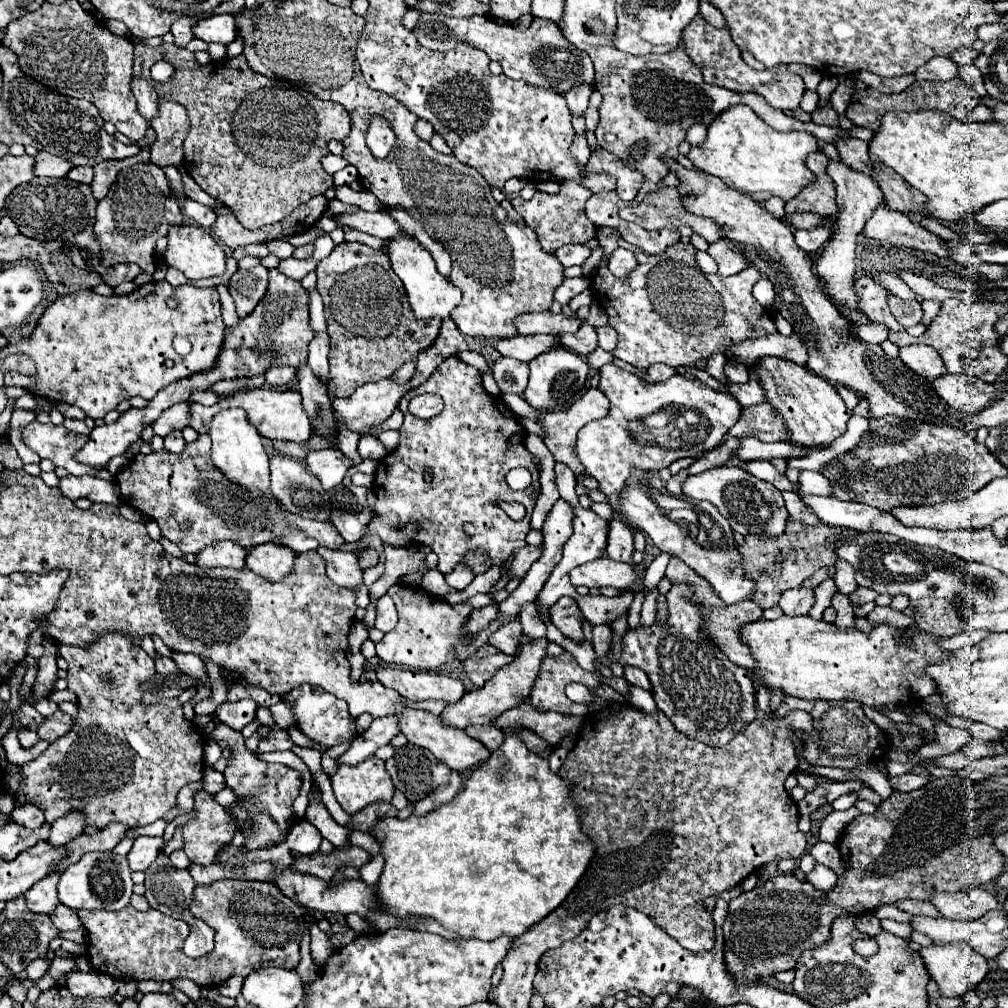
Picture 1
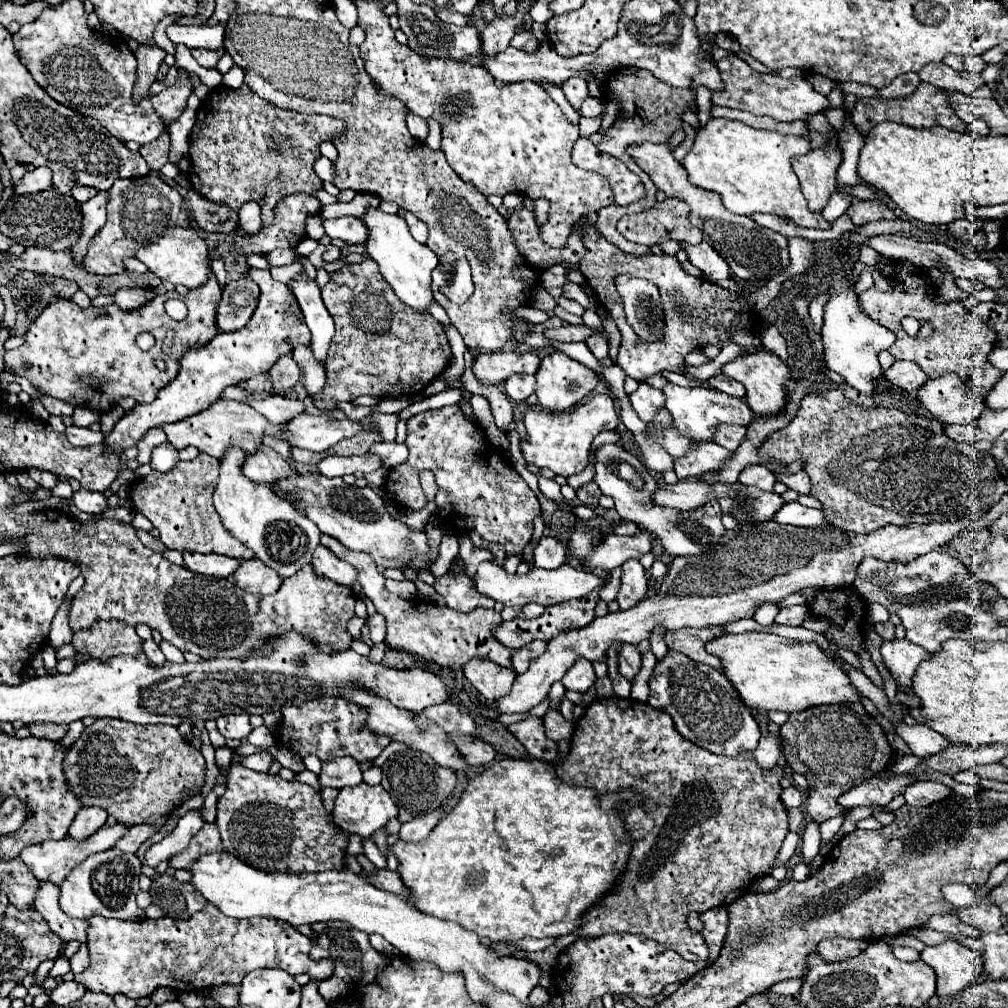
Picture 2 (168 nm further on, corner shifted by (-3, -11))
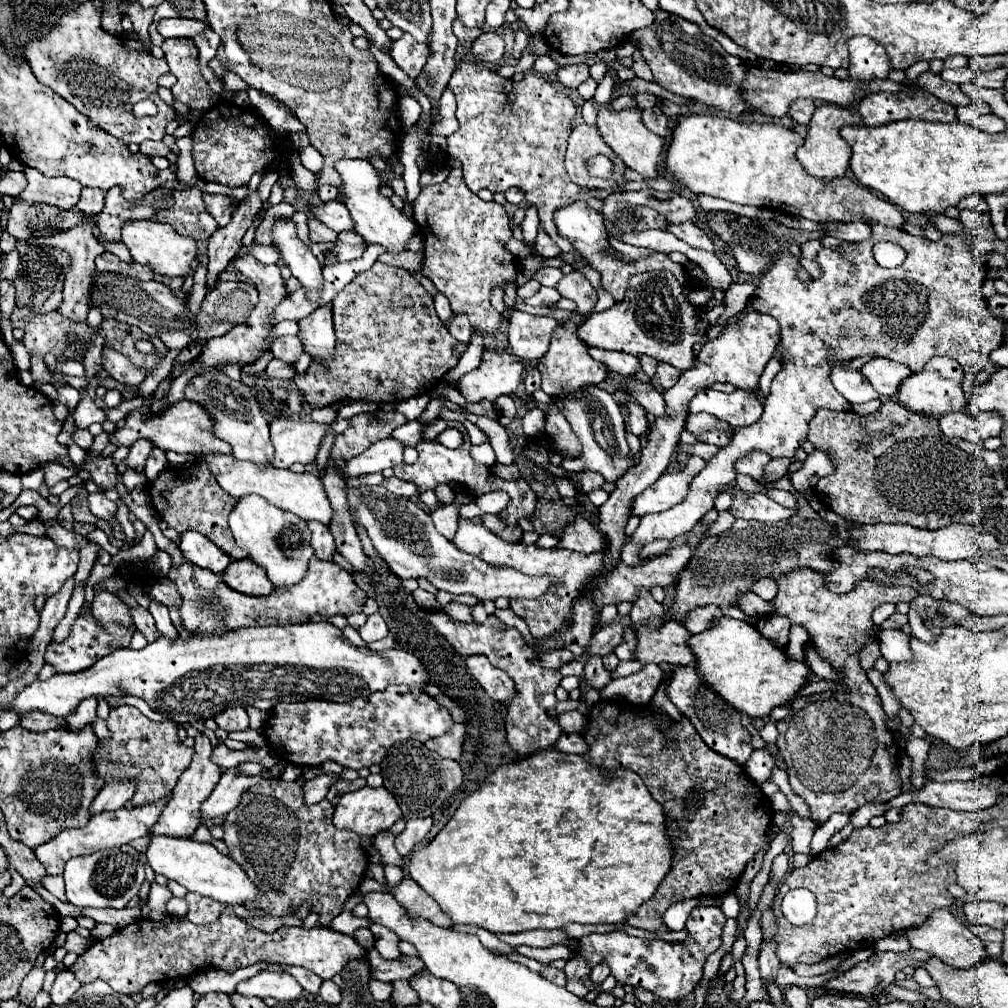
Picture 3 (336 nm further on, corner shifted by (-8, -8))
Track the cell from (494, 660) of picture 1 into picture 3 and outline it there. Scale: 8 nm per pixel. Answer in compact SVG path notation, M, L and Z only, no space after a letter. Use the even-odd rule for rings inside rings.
M471 655L471 657L465 659L465 663L467 663L467 669L469 669L469 675L479 681L479 685L485 689L485 693L491 699L507 701L507 699L515 697L513 679L505 671L493 667L487 657Z

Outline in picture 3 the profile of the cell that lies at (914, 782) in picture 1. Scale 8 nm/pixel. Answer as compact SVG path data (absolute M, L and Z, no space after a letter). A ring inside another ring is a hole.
M929 781L921 789L893 797L891 807L907 803L923 803L933 807L949 807L957 811L981 811L997 803L1001 793L995 787L983 787L977 781Z

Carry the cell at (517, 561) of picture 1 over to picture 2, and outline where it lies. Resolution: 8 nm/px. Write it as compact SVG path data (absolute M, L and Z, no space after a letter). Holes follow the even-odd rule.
M540 538L534 548L534 560L538 568L558 568L568 558L568 546L558 538Z

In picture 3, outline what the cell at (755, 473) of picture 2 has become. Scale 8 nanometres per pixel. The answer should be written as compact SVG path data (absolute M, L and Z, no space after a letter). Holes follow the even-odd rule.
M749 453L741 461L737 461L737 473L749 475L751 479L761 481L763 479L763 473L765 473L765 467L767 467L769 461L771 459L765 453Z

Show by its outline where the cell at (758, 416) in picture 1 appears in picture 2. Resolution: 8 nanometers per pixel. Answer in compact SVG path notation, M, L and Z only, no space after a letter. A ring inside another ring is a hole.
M718 424L714 430L714 442L724 446L726 450L734 452L746 436L746 426L732 426L732 424Z

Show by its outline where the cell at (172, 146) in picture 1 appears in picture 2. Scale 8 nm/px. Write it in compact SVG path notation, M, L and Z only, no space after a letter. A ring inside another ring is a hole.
M180 68L178 80L174 86L168 86L164 92L160 92L158 96L152 96L152 104L156 108L156 112L162 116L164 122L174 122L180 118L180 114L186 108L186 102L192 94L192 84L190 84L190 76L186 70Z

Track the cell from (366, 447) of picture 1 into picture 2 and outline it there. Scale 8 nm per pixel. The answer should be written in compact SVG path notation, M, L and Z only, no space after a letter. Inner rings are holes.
M380 442L380 444L374 444L370 448L370 452L378 454L384 460L384 466L388 466L388 468L394 468L394 466L402 464L408 458L406 444L398 444L398 442Z

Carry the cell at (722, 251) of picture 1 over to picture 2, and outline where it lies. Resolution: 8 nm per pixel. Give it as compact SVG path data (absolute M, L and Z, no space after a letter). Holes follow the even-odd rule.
M680 242L680 248L688 254L688 260L700 268L704 272L704 276L710 280L710 282L718 282L718 280L724 280L728 278L728 264L722 260L720 254L714 252L712 246L708 246L706 242L700 242L700 244L688 244L688 242Z

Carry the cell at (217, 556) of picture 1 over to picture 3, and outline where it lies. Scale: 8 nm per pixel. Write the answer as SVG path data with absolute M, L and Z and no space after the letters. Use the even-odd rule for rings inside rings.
M197 531L183 533L179 539L179 549L187 561L213 573L223 573L231 563L231 557L227 553L223 553L215 543Z

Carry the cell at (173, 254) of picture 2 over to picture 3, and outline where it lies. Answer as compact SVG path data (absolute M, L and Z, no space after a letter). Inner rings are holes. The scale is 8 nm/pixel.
M133 221L125 223L121 231L121 241L133 255L133 261L147 265L153 273L163 277L181 277L185 279L191 273L191 263L197 259L197 243L191 237L181 237L171 225L151 223L151 221Z

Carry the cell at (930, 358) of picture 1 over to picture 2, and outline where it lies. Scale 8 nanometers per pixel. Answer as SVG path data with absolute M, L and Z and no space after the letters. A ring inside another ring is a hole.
M896 360L888 370L882 372L882 376L904 392L914 392L916 388L920 388L920 384L924 384L924 380L928 380L928 376L924 376L924 372L916 368L916 364L906 360Z

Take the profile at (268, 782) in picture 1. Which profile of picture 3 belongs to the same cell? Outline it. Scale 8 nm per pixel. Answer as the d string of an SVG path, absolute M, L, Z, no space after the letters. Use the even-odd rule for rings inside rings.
M269 779L269 783L259 783L253 789L245 791L241 797L241 805L229 811L223 831L225 845L229 847L229 855L245 869L249 879L261 887L265 893L255 905L247 905L249 909L257 907L271 915L291 915L293 909L307 899L313 903L313 911L321 915L319 925L327 927L335 915L341 913L341 905L345 899L357 891L363 881L363 873L367 869L367 853L359 843L359 835L353 831L341 831L333 825L333 805L323 799L317 805L305 805L303 787L299 781L285 783L283 779Z

